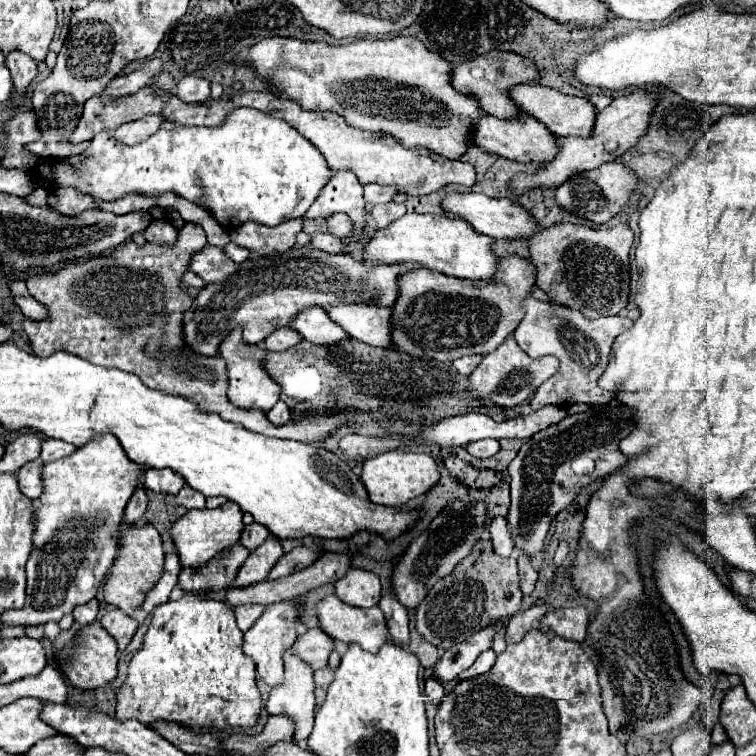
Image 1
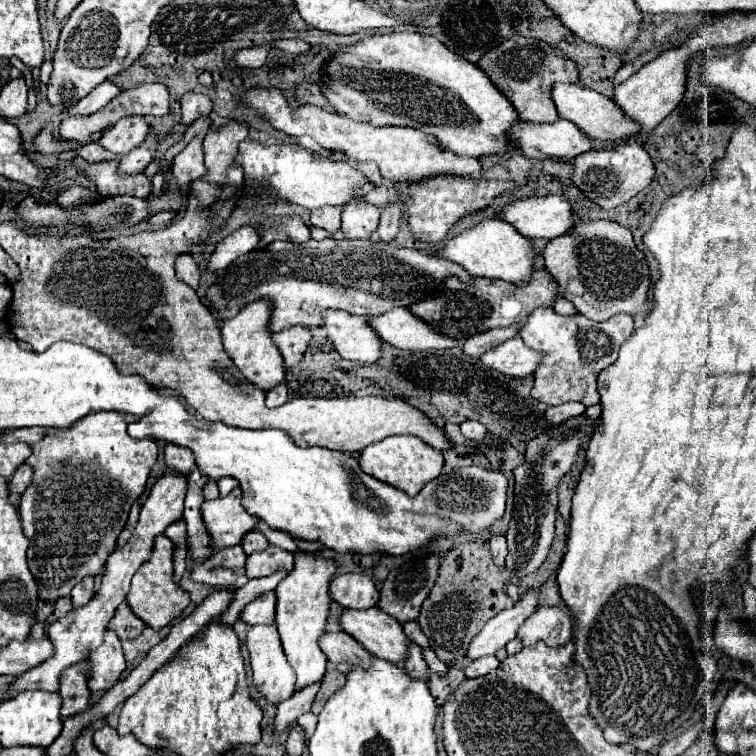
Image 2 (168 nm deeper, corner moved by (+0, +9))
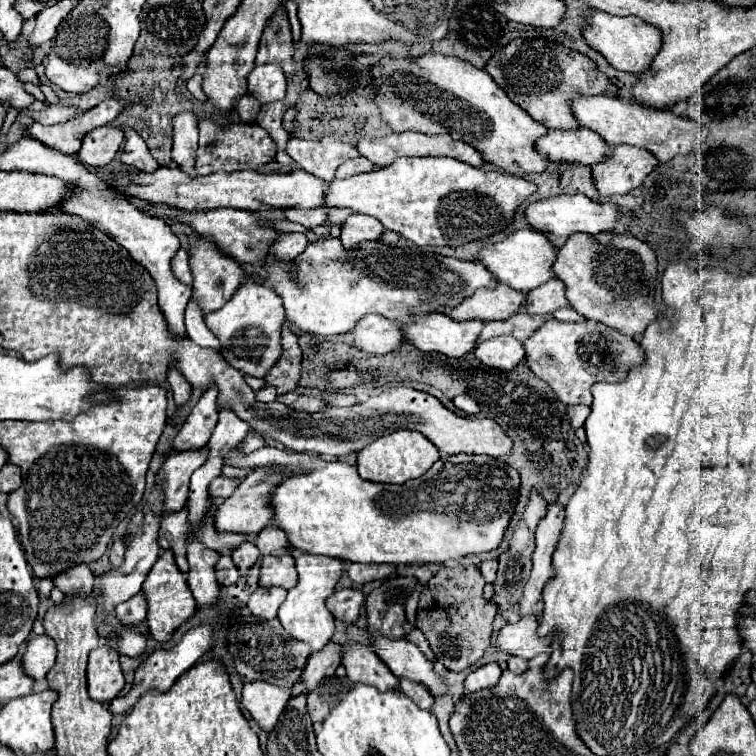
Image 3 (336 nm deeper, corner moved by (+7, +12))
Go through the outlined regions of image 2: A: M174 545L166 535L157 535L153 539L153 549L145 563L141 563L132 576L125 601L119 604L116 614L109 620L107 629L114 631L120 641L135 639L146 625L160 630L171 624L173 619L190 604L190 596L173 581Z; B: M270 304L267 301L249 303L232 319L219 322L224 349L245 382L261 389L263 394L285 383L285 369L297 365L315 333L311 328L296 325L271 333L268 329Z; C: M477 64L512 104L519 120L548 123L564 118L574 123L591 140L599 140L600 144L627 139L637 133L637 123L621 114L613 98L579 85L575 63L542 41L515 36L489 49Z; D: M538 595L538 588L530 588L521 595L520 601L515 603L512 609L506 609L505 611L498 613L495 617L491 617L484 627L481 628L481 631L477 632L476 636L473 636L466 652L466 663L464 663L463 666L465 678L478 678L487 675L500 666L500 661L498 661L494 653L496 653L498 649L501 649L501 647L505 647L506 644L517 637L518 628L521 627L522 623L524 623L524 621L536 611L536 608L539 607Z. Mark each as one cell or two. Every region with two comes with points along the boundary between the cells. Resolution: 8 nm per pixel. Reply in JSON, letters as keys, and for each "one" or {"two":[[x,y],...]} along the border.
{"A":{"two":[[126,600],[131,610],[146,624]]},"B":{"two":[[271,333],[271,341],[279,350],[286,367]]},"C":{"two":[[578,84],[576,82],[556,81],[551,85],[550,98],[559,117]]},"D":{"two":[[493,654],[484,654],[473,660],[466,661]]}}

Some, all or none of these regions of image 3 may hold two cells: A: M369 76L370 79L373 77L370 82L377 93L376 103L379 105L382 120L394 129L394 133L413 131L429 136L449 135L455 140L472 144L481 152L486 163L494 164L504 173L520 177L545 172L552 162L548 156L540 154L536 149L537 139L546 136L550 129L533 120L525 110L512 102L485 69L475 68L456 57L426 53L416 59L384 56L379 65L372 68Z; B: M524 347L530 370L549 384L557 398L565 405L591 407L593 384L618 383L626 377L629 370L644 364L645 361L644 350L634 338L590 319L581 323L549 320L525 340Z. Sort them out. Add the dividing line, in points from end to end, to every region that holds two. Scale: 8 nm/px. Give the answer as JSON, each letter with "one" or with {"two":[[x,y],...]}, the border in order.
{"A":"one","B":"one"}

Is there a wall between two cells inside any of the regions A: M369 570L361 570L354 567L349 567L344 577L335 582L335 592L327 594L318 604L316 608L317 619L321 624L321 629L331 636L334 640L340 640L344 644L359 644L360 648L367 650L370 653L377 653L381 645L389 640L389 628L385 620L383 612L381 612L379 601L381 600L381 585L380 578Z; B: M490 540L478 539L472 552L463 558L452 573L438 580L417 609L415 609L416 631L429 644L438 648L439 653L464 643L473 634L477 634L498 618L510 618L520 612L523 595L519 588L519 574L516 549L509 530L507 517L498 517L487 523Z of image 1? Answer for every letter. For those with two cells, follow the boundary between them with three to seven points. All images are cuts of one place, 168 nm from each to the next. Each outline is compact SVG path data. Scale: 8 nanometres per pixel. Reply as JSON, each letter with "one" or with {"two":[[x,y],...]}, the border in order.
{"A":{"two":[[335,593],[337,597],[350,605],[358,607],[376,606]]},"B":{"two":[[490,539],[493,549],[499,555],[504,557],[512,554],[515,555]]}}

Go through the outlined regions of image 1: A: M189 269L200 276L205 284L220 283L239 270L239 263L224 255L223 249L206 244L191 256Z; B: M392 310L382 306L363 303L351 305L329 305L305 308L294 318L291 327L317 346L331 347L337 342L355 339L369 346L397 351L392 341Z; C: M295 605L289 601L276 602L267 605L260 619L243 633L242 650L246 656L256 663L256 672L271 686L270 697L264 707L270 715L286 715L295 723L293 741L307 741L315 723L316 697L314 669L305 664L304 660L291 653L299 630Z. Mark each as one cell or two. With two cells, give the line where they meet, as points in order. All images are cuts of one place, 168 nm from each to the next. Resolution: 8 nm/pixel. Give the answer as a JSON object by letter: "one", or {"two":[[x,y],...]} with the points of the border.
{"A":"one","B":{"two":[[325,308],[325,312],[351,338]]},"C":{"two":[[290,647],[282,654],[284,680],[272,688]]}}

